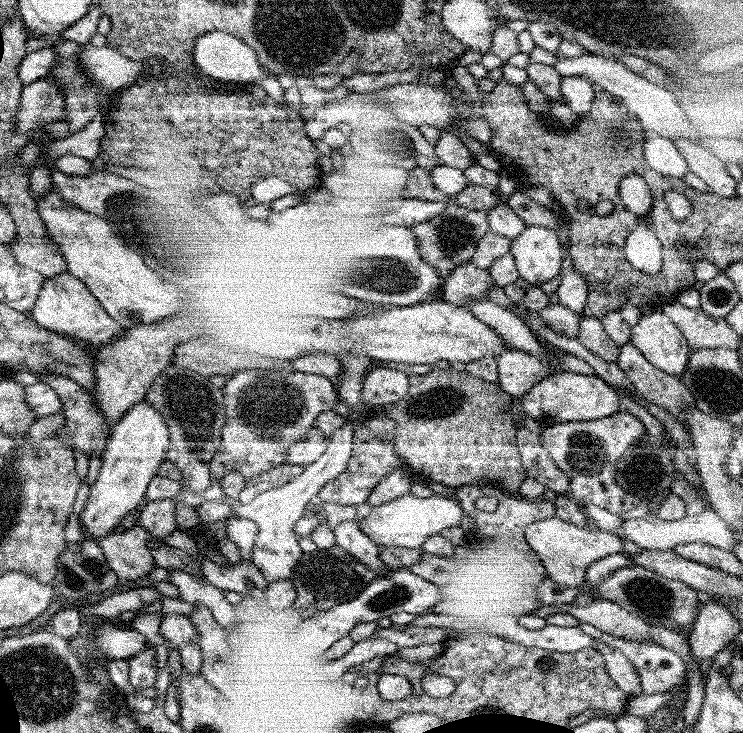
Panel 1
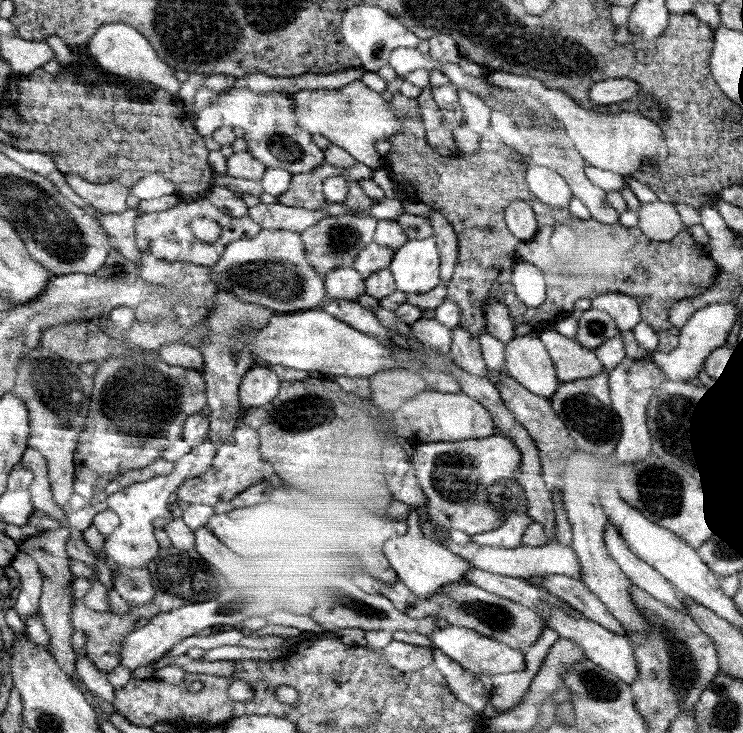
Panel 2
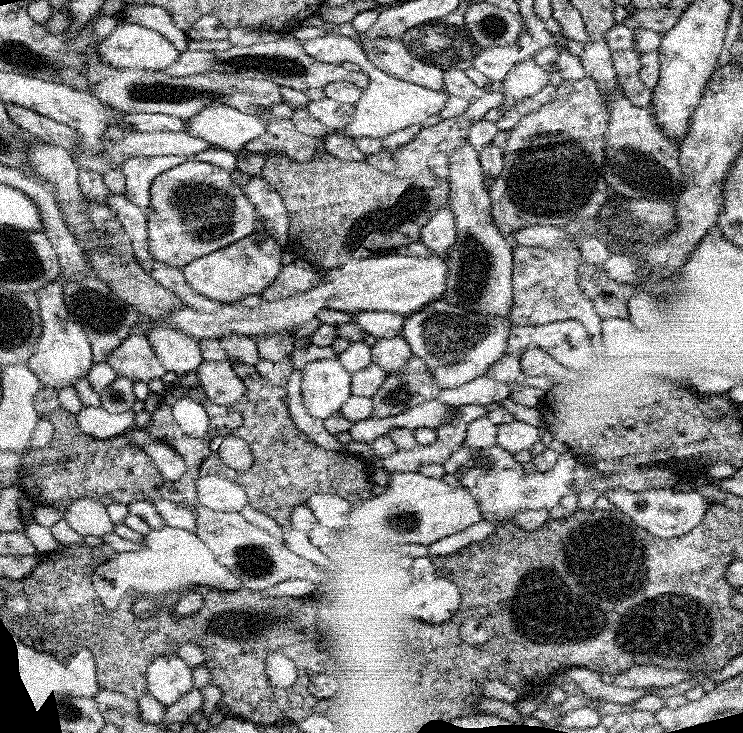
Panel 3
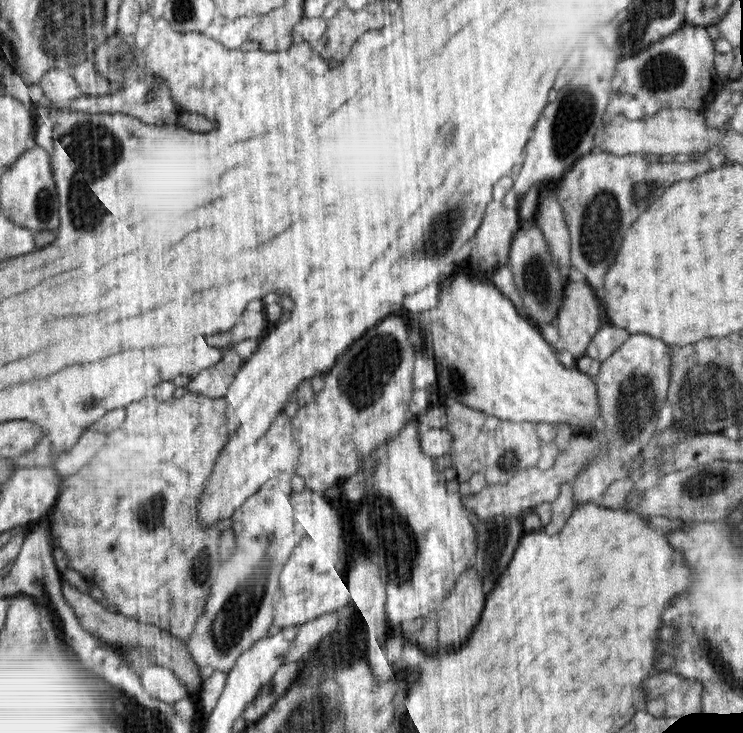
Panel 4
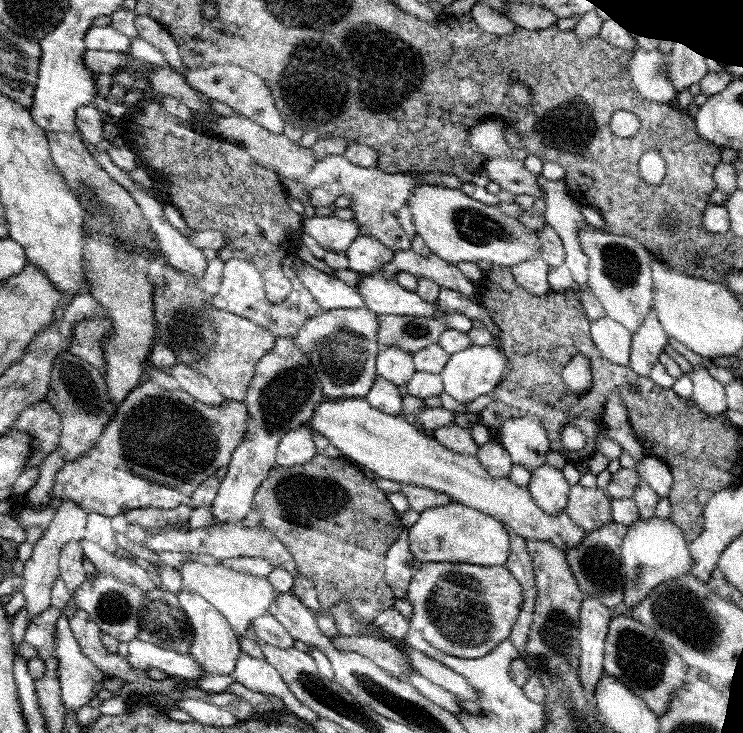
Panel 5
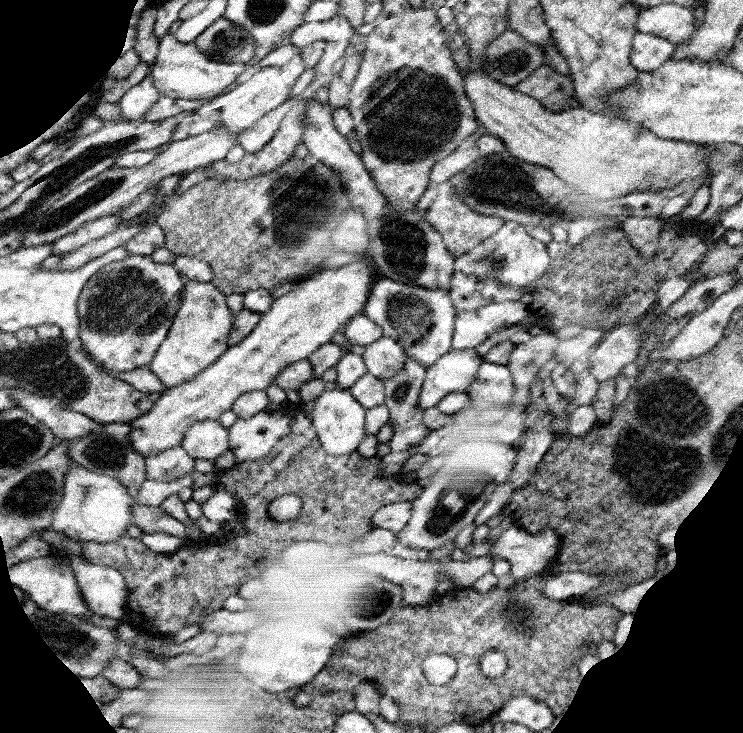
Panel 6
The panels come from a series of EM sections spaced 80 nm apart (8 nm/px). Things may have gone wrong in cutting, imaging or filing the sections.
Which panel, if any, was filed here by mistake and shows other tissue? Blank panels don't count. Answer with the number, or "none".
4

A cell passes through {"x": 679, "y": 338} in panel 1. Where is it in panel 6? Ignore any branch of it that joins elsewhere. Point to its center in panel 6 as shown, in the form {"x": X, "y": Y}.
{"x": 208, "y": 440}

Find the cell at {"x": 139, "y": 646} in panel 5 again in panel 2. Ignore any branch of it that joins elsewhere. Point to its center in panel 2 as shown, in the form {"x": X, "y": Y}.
{"x": 152, "y": 643}

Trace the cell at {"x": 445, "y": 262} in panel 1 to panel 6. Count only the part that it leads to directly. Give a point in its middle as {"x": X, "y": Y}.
{"x": 401, "y": 392}

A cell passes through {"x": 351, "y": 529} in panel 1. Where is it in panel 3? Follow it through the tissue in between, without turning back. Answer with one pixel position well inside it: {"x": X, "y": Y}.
{"x": 388, "y": 55}

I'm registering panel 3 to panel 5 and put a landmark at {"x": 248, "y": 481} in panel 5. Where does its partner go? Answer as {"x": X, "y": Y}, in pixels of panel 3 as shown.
{"x": 460, "y": 184}

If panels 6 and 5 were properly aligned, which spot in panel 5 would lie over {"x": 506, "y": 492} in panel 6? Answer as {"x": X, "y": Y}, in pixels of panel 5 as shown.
{"x": 462, "y": 189}

